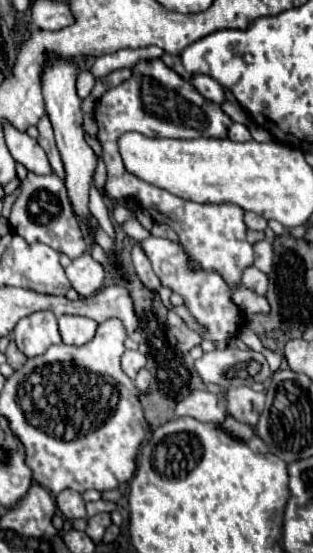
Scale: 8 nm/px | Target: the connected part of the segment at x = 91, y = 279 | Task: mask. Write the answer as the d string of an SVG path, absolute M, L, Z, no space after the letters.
M90 251L72 259L70 267L66 267L66 275L70 279L70 285L76 289L80 297L94 295L104 281L104 269L100 263L92 259Z

